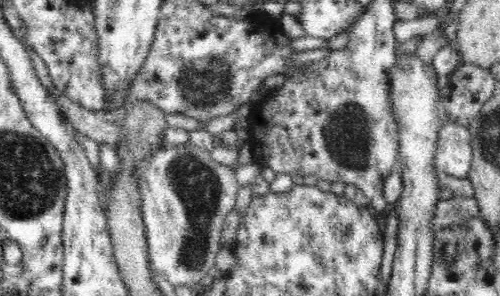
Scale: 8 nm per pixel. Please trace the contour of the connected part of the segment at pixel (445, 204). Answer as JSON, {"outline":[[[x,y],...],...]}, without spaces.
{"outline":[[[451,197],[447,200],[439,199],[434,208],[434,232],[438,229],[463,223],[469,218],[479,217],[478,201],[474,197]]]}

